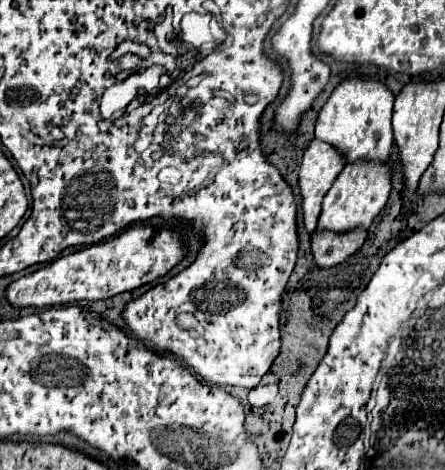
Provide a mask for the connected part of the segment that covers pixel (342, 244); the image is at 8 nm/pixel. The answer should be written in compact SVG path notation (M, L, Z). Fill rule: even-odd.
M363 227L349 229L345 233L317 229L311 235L311 249L317 267L333 267L351 257L365 241L367 231Z

